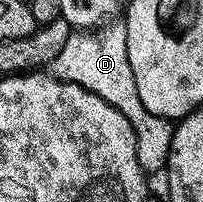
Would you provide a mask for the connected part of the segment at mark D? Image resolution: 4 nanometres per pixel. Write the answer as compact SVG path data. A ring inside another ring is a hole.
M111 20L97 27L93 32L70 33L64 48L60 48L60 52L54 57L52 74L62 82L82 86L88 92L100 96L108 105L115 106L130 121L136 136L138 165L143 171L161 171L165 167L166 158L170 155L172 126L167 119L148 112L148 108L140 104L140 96L136 92L136 84L128 64L125 21Z

